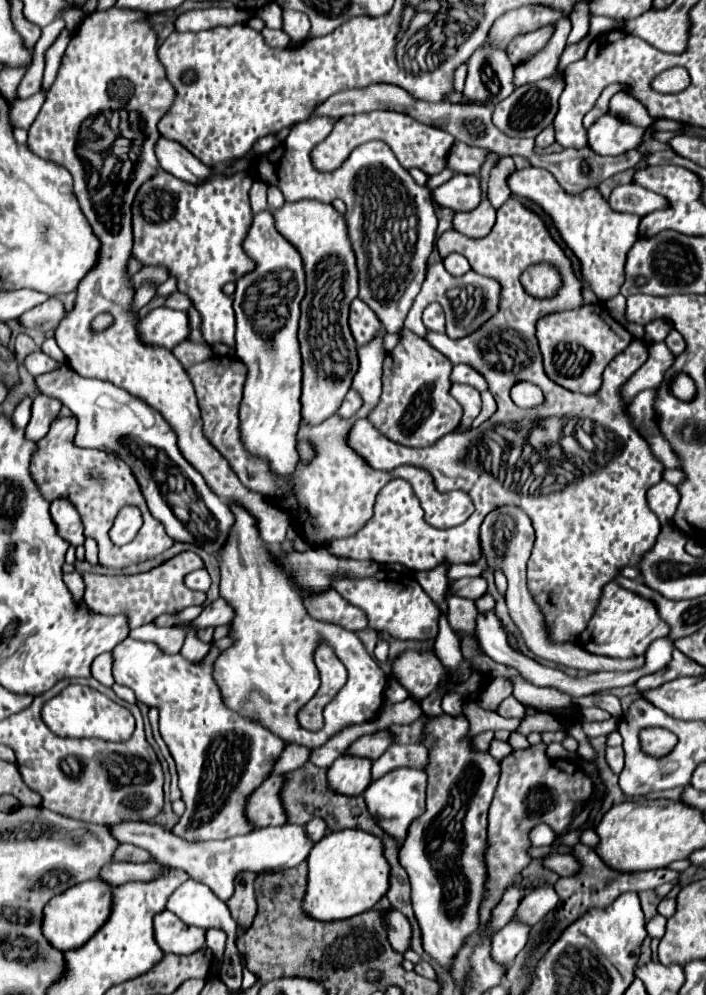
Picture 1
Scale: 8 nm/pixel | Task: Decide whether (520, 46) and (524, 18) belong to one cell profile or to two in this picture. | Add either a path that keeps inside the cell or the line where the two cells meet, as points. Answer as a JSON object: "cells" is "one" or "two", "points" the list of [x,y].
{"cells":"two","points":[[508,50],[509,41],[512,41],[517,35],[537,30],[538,28],[541,28],[542,26],[551,23],[554,24]]}

